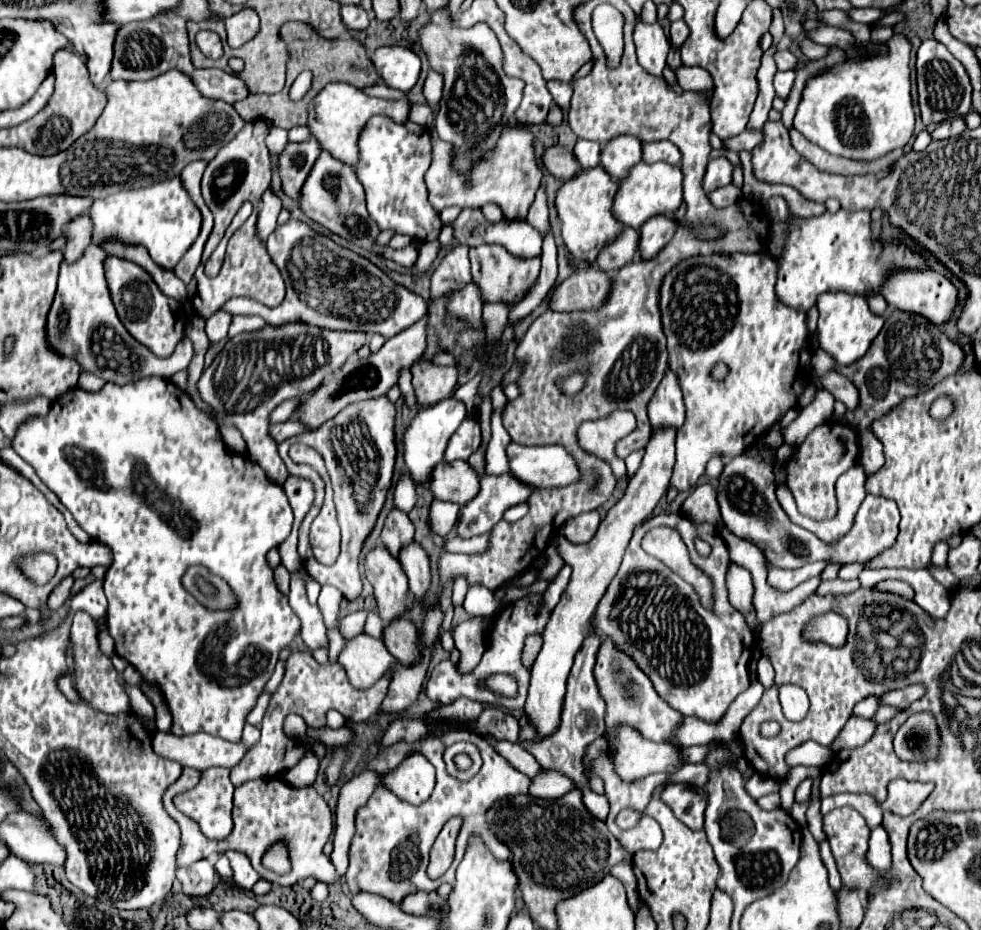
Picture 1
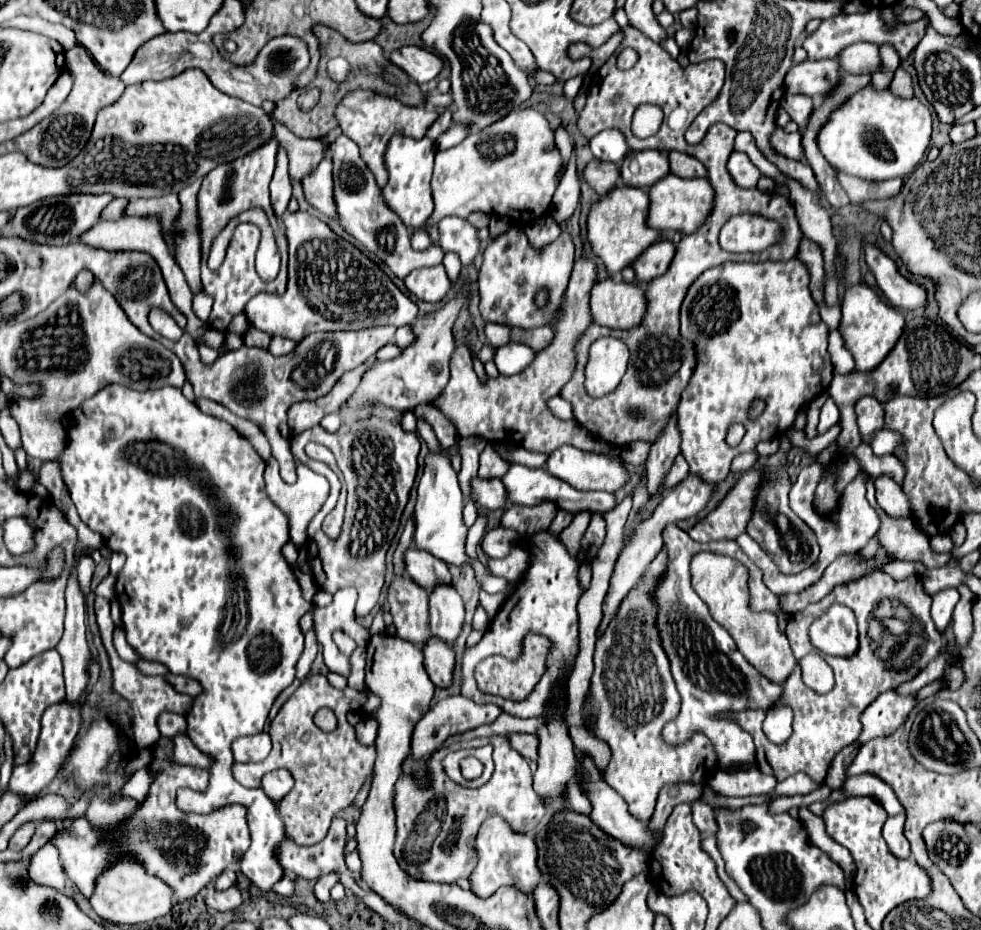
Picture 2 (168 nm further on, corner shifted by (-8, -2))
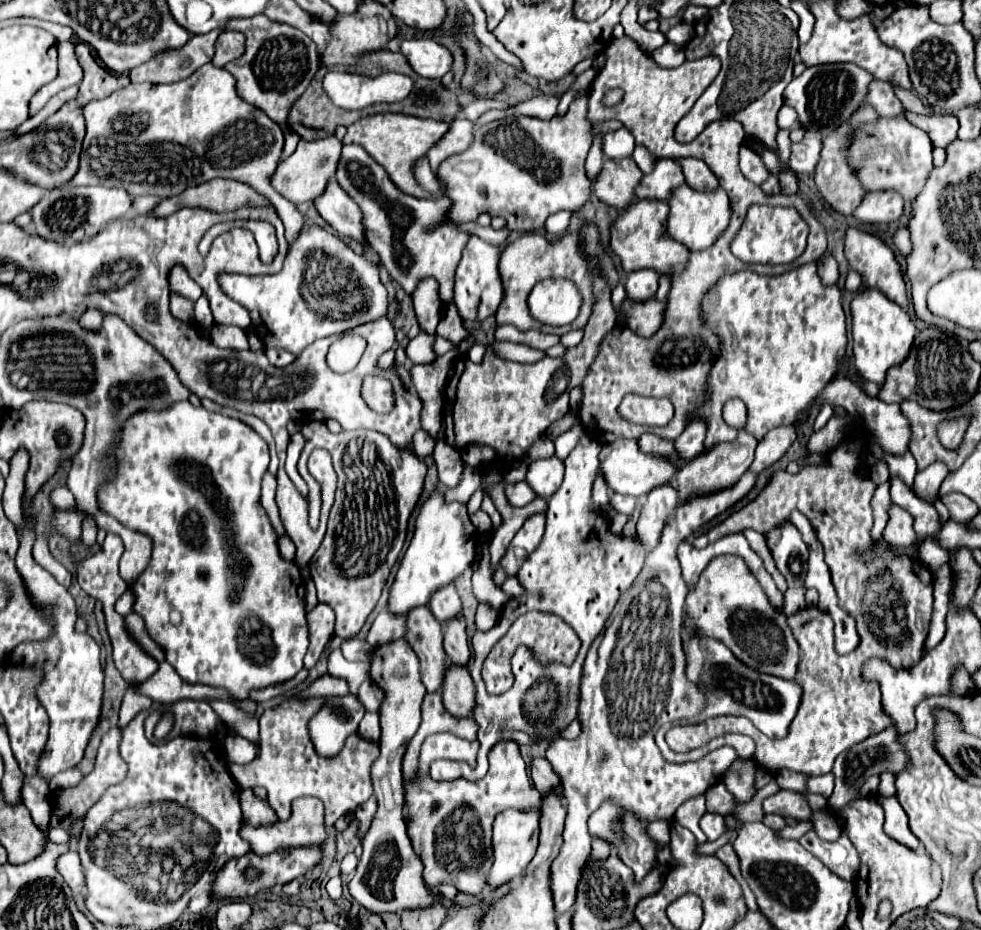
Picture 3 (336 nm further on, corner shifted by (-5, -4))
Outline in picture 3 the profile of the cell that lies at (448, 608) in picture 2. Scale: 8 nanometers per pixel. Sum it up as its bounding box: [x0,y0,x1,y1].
[443,615,469,665]

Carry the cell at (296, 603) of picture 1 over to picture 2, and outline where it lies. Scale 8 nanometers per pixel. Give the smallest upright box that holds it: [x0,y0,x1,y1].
[334,631,356,655]

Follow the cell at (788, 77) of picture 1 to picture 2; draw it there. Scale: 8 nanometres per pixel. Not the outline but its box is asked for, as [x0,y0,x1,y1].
[780,93,814,131]

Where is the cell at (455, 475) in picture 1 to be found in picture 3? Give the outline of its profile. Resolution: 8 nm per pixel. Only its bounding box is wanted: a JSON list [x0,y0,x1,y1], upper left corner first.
[505,481,535,507]

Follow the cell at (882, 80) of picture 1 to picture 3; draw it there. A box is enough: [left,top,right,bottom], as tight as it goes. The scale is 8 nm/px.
[847,115,933,201]

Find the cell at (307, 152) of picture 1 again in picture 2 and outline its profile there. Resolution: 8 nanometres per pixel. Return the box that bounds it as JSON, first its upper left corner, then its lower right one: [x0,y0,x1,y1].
[304,153,338,221]

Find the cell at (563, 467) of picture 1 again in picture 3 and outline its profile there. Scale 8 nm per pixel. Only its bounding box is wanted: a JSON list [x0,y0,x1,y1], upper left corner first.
[599,441,679,499]

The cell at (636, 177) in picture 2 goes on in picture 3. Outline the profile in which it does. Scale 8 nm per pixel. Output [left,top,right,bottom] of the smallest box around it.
[635,159,683,199]

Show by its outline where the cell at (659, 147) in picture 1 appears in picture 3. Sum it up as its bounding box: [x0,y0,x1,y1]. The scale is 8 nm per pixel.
[677,157,719,191]

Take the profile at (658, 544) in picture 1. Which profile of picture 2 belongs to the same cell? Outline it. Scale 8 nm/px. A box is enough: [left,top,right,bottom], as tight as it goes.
[690,553,796,681]

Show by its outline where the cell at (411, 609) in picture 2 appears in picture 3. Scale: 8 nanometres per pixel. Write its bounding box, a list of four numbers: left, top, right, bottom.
[403,607,449,693]

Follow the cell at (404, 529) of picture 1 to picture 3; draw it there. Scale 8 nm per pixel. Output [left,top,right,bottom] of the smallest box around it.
[429,583,461,623]

